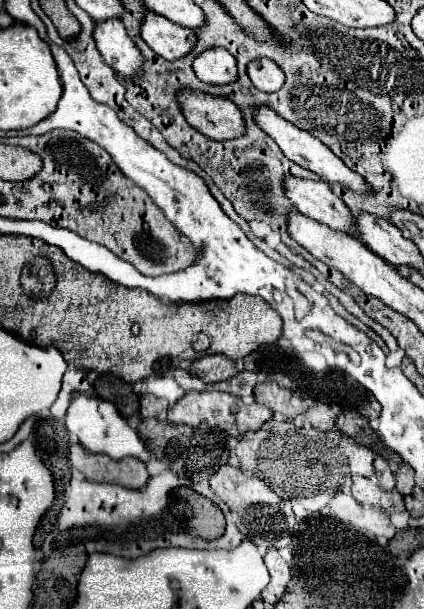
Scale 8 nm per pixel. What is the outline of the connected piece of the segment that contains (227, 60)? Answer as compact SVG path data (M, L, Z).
M207 49L193 61L195 75L209 85L229 85L237 81L237 61L227 49Z

